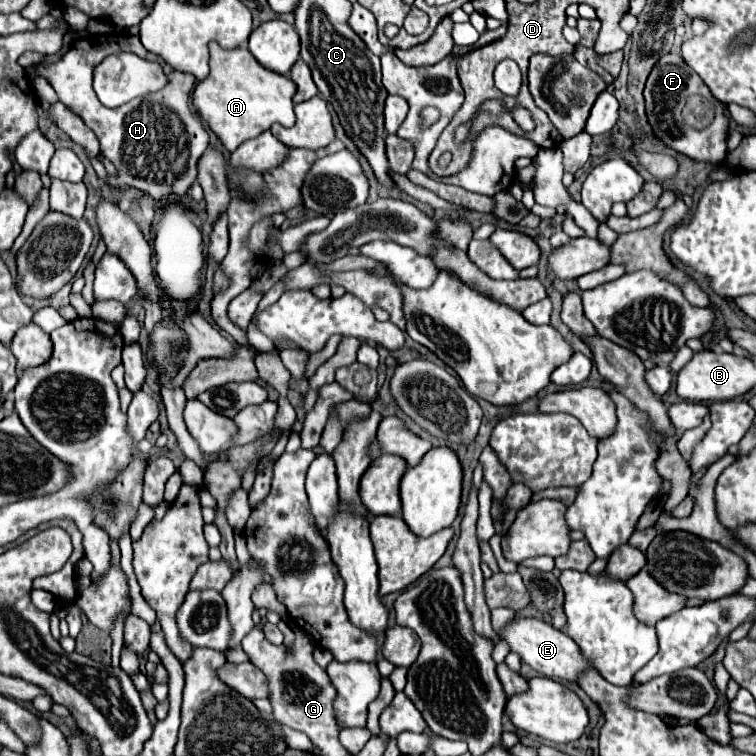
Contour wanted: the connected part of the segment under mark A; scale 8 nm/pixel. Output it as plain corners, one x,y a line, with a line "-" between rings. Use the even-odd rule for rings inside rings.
216,42
210,44
210,76
198,82
192,104
196,114
208,122
210,130
220,138
228,152
234,152
242,142
262,134
272,124
282,124
286,128
294,126
294,84
288,76
262,70
248,48
240,46
234,50
222,50
-
256,126
260,130
256,130

